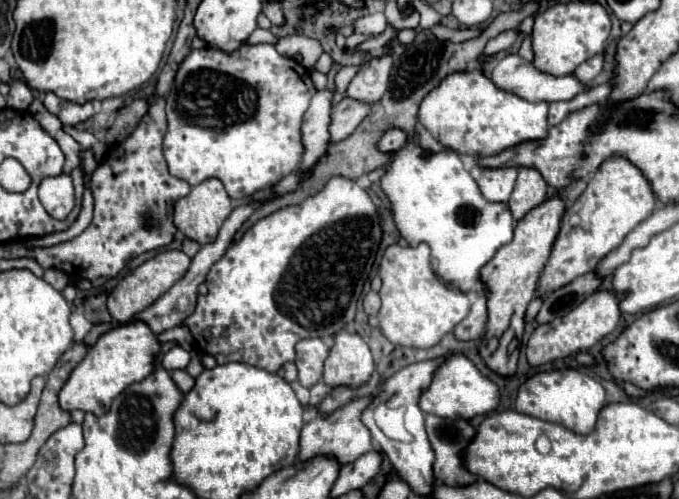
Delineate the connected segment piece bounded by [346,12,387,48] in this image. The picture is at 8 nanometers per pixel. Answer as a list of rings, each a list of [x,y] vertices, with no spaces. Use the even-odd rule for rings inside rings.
[[[375,12],[375,14],[363,16],[363,18],[359,18],[355,22],[355,32],[353,32],[351,38],[346,39],[346,44],[349,44],[351,48],[355,48],[363,40],[369,40],[369,38],[375,38],[375,36],[383,34],[385,26],[387,26],[387,20],[385,20],[383,12]]]

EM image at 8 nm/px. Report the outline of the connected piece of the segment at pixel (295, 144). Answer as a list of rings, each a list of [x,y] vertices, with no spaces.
[[[243,44],[233,52],[223,52],[217,48],[193,50],[183,60],[175,76],[175,84],[167,94],[169,128],[165,134],[163,152],[169,172],[191,186],[217,176],[225,184],[229,198],[235,200],[243,200],[259,190],[271,188],[281,178],[291,174],[301,162],[301,122],[315,94],[317,88],[311,82],[309,70],[297,60],[279,54],[273,44]]]

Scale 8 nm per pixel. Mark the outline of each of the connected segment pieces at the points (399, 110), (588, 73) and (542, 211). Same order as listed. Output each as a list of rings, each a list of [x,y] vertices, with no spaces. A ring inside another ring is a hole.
[[[527,2],[523,4],[519,10],[513,10],[513,12],[503,12],[499,14],[477,38],[471,38],[471,40],[465,40],[465,42],[443,42],[443,40],[431,40],[431,42],[423,42],[419,46],[409,46],[393,64],[393,72],[391,72],[391,80],[389,80],[389,88],[385,92],[385,96],[373,104],[373,112],[361,122],[361,126],[357,128],[357,132],[353,132],[353,136],[341,140],[341,142],[335,142],[335,144],[329,144],[325,156],[319,158],[319,162],[315,164],[313,172],[309,178],[305,178],[301,182],[301,188],[295,190],[295,192],[289,192],[285,196],[279,196],[275,200],[269,200],[265,202],[257,212],[253,212],[253,216],[241,226],[241,230],[237,232],[235,240],[239,240],[245,230],[249,226],[253,226],[257,220],[265,218],[267,214],[279,210],[279,208],[285,208],[285,206],[291,206],[291,204],[301,204],[305,198],[317,194],[329,178],[333,176],[345,176],[345,178],[359,178],[363,174],[369,174],[373,172],[375,168],[383,168],[389,164],[391,160],[391,152],[381,152],[377,148],[377,142],[381,140],[381,136],[389,130],[389,128],[399,128],[399,130],[405,130],[407,132],[407,138],[409,138],[409,144],[417,144],[419,140],[419,134],[415,130],[415,124],[417,124],[417,110],[419,110],[419,104],[421,100],[441,84],[441,80],[453,72],[465,72],[467,70],[467,64],[471,60],[479,60],[481,54],[483,54],[483,48],[485,44],[495,38],[497,34],[505,32],[505,30],[513,30],[517,28],[523,18],[527,16],[533,16],[535,12],[539,10],[539,4],[537,2]]]
[[[593,56],[593,58],[587,60],[585,64],[581,64],[581,66],[573,72],[573,76],[575,76],[577,80],[581,80],[583,84],[591,84],[593,78],[601,72],[601,66],[603,66],[603,56]]]
[[[551,196],[545,202],[541,202],[525,218],[519,220],[513,240],[501,246],[497,254],[491,258],[491,262],[481,270],[481,280],[485,280],[485,288],[489,296],[487,302],[489,328],[481,342],[479,352],[485,364],[501,376],[511,376],[517,370],[517,358],[519,358],[519,348],[525,328],[525,308],[529,300],[535,298],[537,282],[549,260],[553,242],[559,234],[563,212],[565,212],[565,200],[561,196]]]

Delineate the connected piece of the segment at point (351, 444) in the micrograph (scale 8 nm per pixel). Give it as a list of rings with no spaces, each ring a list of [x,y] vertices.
[[[353,396],[353,400],[349,404],[345,404],[343,408],[335,410],[331,416],[323,418],[317,416],[313,420],[309,420],[301,432],[301,460],[309,460],[309,456],[319,456],[325,452],[333,452],[333,456],[337,456],[337,460],[341,460],[341,464],[349,464],[353,460],[357,460],[361,454],[373,450],[373,438],[369,434],[369,428],[361,422],[361,412],[365,408],[369,408],[373,402],[373,396]]]

